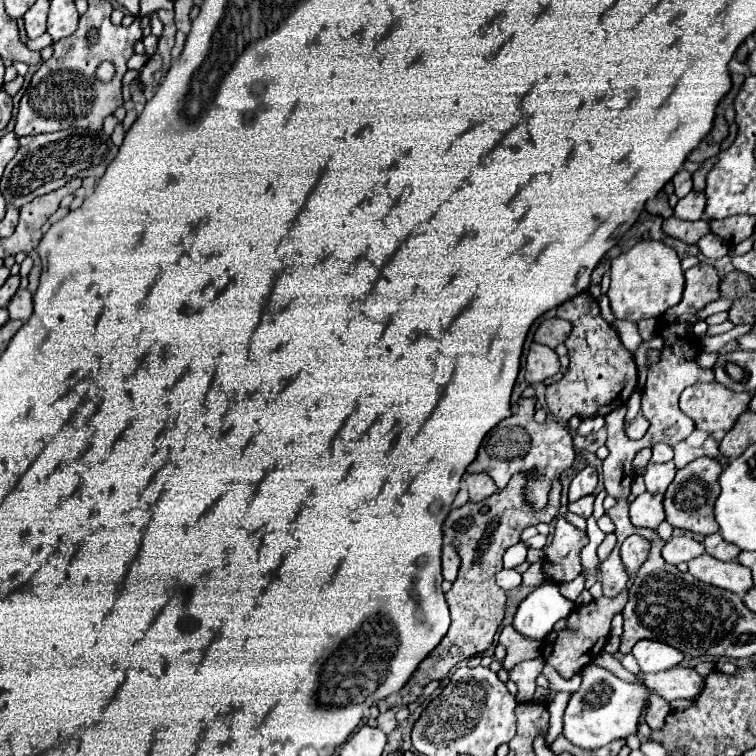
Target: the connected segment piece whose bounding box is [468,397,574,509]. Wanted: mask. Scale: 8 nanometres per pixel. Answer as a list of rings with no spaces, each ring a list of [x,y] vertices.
[[[520,399],[512,405],[512,415],[504,421],[500,421],[486,437],[484,445],[478,449],[478,457],[470,463],[468,473],[488,473],[494,483],[504,489],[510,481],[510,477],[518,471],[532,471],[536,469],[536,479],[528,481],[528,501],[534,505],[534,509],[542,509],[548,501],[550,483],[558,479],[566,469],[572,467],[574,461],[574,447],[572,447],[572,435],[568,429],[556,421],[534,421],[534,405],[536,399]]]

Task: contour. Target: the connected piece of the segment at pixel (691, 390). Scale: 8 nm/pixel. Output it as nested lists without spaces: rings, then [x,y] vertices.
[[[712,381],[712,383],[696,383],[684,389],[684,393],[680,395],[680,409],[696,423],[696,429],[702,429],[706,433],[714,433],[718,429],[722,431],[730,431],[738,419],[740,413],[744,413],[748,409],[748,401],[752,399],[750,393],[736,393],[726,389],[724,385]]]

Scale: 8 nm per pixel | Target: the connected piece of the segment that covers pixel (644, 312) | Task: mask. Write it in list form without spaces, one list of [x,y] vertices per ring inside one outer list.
[[[640,241],[630,251],[612,259],[610,279],[610,307],[616,319],[628,321],[660,318],[666,309],[680,303],[684,291],[684,273],[680,269],[680,259],[676,251],[666,247],[662,241]]]

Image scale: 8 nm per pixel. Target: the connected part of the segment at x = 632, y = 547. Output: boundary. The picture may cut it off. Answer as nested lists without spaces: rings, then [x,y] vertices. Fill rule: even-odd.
[[[630,535],[624,539],[624,543],[620,547],[620,557],[622,557],[622,563],[626,563],[624,567],[628,571],[628,583],[634,581],[636,572],[648,557],[648,551],[650,551],[650,543],[646,539],[642,539],[638,535]]]

